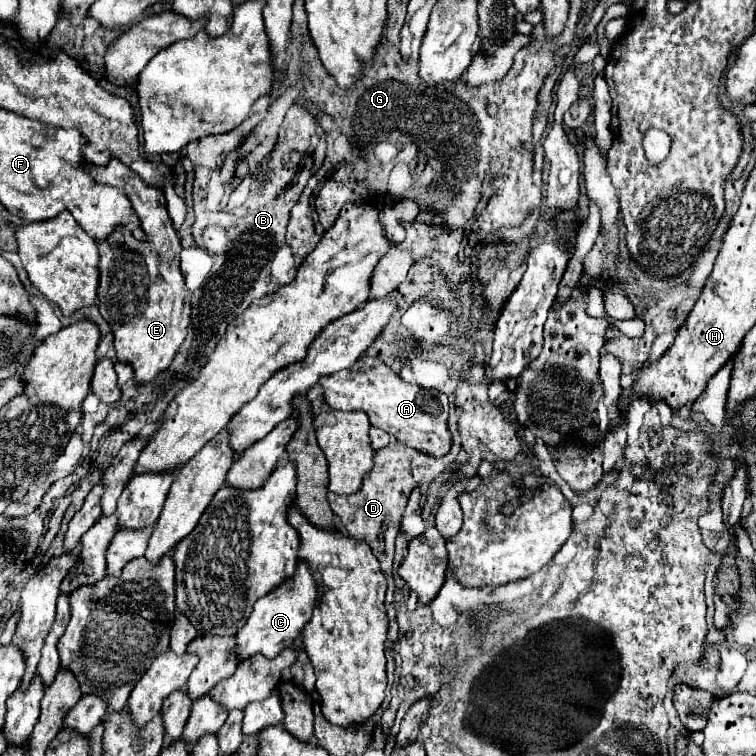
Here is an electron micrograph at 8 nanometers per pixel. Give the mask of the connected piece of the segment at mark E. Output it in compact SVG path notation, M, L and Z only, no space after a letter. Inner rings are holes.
M138 177L138 187L136 191L126 191L134 213L140 219L140 225L146 233L146 239L140 241L132 237L128 227L118 227L114 229L108 237L96 239L98 253L100 253L100 285L98 285L98 307L100 315L110 323L112 333L114 333L114 349L118 355L118 361L132 363L134 375L138 381L150 381L154 375L164 371L178 347L182 345L186 337L186 329L190 325L190 301L188 301L188 289L184 283L184 275L180 271L180 237L178 231L166 211L164 203L164 193L160 187L152 189L148 187L140 177Z

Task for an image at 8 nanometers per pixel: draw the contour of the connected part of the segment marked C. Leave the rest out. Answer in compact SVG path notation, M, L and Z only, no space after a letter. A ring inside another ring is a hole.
M300 559L296 563L294 575L288 577L282 585L272 589L262 599L258 599L258 603L254 605L252 615L248 617L242 631L238 631L236 635L236 655L240 659L248 659L256 653L276 657L282 649L290 647L294 639L302 633L302 627L310 621L316 603L318 603L318 583L314 583L308 563Z

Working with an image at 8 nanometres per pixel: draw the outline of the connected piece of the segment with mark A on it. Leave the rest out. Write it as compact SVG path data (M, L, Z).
M364 355L358 363L354 363L354 367L350 367L350 371L328 375L320 385L324 387L326 403L332 409L348 413L364 411L372 427L384 429L406 447L430 457L444 457L452 447L452 435L448 431L448 397L438 391L406 383L376 357Z

